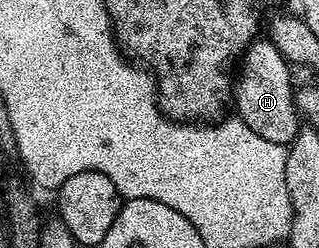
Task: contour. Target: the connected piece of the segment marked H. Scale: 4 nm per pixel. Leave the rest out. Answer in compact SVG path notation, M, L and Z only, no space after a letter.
M266 37L255 38L240 60L240 70L236 75L236 104L238 103L236 115L250 126L252 133L260 133L264 141L289 145L298 136L300 116L296 106L296 87L295 84L290 84L290 71L291 64L283 59L276 45L272 45Z

